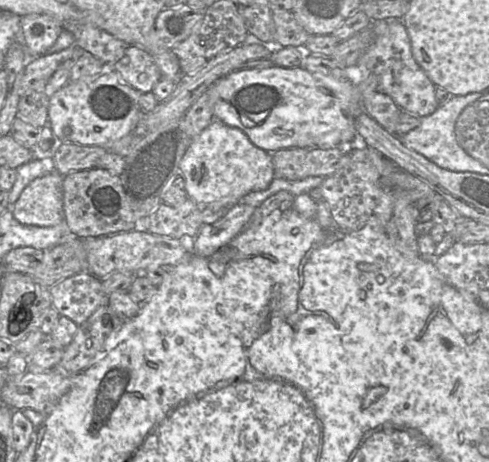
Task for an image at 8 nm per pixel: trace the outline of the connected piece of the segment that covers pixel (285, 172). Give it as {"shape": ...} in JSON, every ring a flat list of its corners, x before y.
{"shape":[[286,148,271,154,274,176,299,181,310,176,327,177,345,154,345,148]]}

